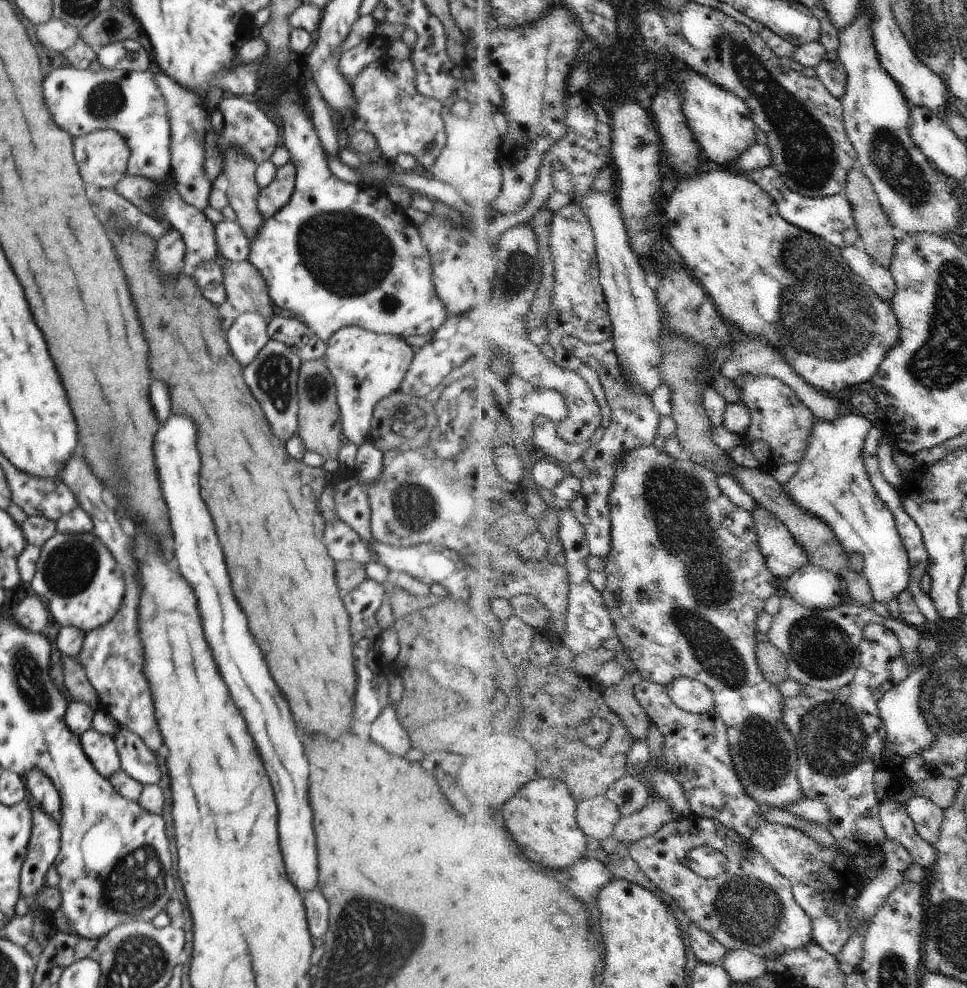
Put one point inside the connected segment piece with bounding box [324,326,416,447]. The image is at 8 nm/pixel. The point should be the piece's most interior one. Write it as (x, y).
(366, 367)

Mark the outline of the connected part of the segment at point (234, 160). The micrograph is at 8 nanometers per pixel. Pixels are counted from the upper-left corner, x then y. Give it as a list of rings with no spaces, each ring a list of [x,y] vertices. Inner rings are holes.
[[[234,148],[226,150],[223,164],[223,174],[229,182],[226,196],[236,213],[236,222],[242,227],[249,241],[254,240],[260,226],[264,224],[264,218],[260,218],[256,208],[256,200],[260,194],[254,178],[256,167],[256,162],[244,152]]]

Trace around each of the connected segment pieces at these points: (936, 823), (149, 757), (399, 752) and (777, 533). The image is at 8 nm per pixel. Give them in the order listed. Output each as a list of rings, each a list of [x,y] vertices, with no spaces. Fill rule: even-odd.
[[[914,795],[907,804],[912,819],[917,824],[919,836],[936,846],[942,836],[944,814],[940,806],[928,798]]]
[[[119,730],[115,735],[115,744],[122,770],[142,785],[158,784],[160,768],[156,756],[138,734],[132,730]]]
[[[388,704],[382,714],[372,722],[370,738],[394,756],[404,756],[412,748],[411,739],[396,718],[395,708]]]
[[[759,504],[753,514],[758,526],[760,548],[766,554],[774,576],[788,580],[797,570],[810,563],[804,546],[798,543],[796,536],[777,514]]]

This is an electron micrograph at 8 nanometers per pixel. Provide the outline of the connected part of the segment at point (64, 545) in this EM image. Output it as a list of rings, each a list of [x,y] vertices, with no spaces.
[[[57,532],[41,547],[36,574],[30,581],[49,614],[63,627],[71,626],[90,632],[104,626],[116,616],[116,610],[126,592],[122,568],[112,558],[110,550],[92,532],[88,534],[60,534]]]

